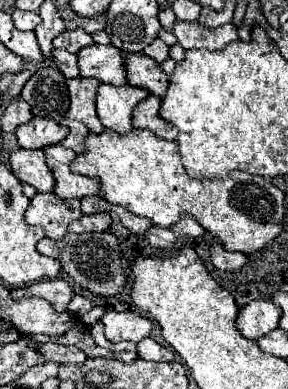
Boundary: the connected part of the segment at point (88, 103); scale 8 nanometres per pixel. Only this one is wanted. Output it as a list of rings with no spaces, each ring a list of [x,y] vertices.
[[[69,79],[67,81],[71,107],[65,113],[65,119],[69,121],[81,121],[87,125],[87,129],[95,135],[103,133],[103,125],[95,111],[95,95],[99,89],[99,81],[95,79]]]

